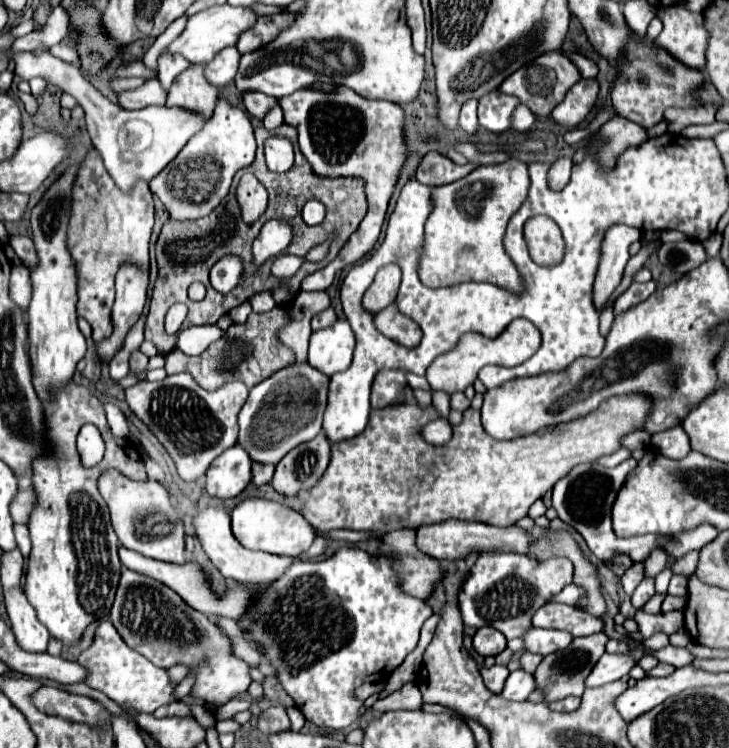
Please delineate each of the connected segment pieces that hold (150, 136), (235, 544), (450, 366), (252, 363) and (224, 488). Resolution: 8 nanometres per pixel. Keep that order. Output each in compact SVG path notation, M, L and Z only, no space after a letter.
M17 53L14 72L25 81L43 75L51 85L57 85L61 91L73 95L79 101L85 111L89 137L115 185L125 193L129 193L139 179L149 183L153 177L157 177L177 157L183 145L203 127L201 117L193 117L193 113L185 113L185 109L169 109L165 105L153 105L137 111L121 109L103 97L75 65L61 61L51 53Z
M207 507L201 513L193 517L193 527L195 527L195 537L199 539L203 551L211 559L211 563L221 571L223 577L233 579L237 583L249 583L249 585L259 585L265 581L275 581L285 569L293 563L291 557L281 557L281 555L271 555L263 551L249 551L245 549L231 533L231 515L223 507Z
M466 333L461 337L457 347L449 353L437 357L431 367L427 369L427 381L433 391L445 391L447 395L453 395L457 391L465 391L473 381L477 379L477 373L485 365L499 365L499 345L507 345L507 341L489 339L478 333Z
M273 309L269 313L251 313L245 325L233 325L227 329L227 335L213 343L207 351L203 351L197 357L189 357L181 353L179 349L173 349L165 357L165 371L169 375L175 373L189 373L193 379L203 385L205 389L217 389L217 385L223 385L225 381L245 381L245 385L253 387L261 383L263 379L271 377L277 369L283 369L285 365L293 363L293 349L281 343L279 331L285 329L285 323L289 323L291 317L287 309Z
M241 445L221 453L207 469L205 489L219 499L237 497L251 483L251 457Z

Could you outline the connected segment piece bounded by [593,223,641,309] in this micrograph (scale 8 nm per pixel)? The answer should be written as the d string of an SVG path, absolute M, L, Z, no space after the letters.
M611 225L601 241L601 259L595 279L595 307L601 309L601 305L607 301L607 297L613 293L613 289L619 285L623 277L623 269L629 261L629 245L641 239L641 231L631 225Z

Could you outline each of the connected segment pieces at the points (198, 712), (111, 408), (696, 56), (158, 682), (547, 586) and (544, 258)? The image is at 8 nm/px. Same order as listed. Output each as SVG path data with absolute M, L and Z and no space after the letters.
M193 703L193 705L191 705L191 715L199 721L199 725L201 725L203 729L215 725L215 715L211 715L211 713L209 713L203 705L199 705L199 703Z
M105 403L105 413L109 417L109 427L113 431L115 437L129 437L129 427L127 427L127 421L125 421L125 415L121 413L121 409L113 403Z
M677 5L661 7L657 11L663 21L663 31L655 39L657 45L681 57L687 65L701 65L705 69L705 41L707 33L701 27L701 13L691 13Z
M103 621L99 625L93 645L79 655L79 661L93 673L93 677L89 677L89 687L101 691L117 705L131 705L139 711L151 713L161 705L169 705L177 701L175 699L177 685L171 683L167 669L153 665L147 657L127 647L127 643L121 639L117 629L109 621Z
M491 551L481 553L473 565L467 581L459 589L459 609L463 623L473 629L489 625L491 607L491 627L499 629L507 639L521 637L521 633L531 627L529 617L549 601L551 595L559 593L565 585L573 581L573 563L563 557L553 561L533 561L515 551Z
M531 217L525 223L529 253L537 265L553 265L563 257L563 237L557 223L549 217Z

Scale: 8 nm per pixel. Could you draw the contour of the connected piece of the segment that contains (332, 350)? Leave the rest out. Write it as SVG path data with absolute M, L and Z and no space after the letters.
M337 319L333 325L313 331L309 341L309 363L325 375L345 371L351 365L355 351L355 333L347 319Z

